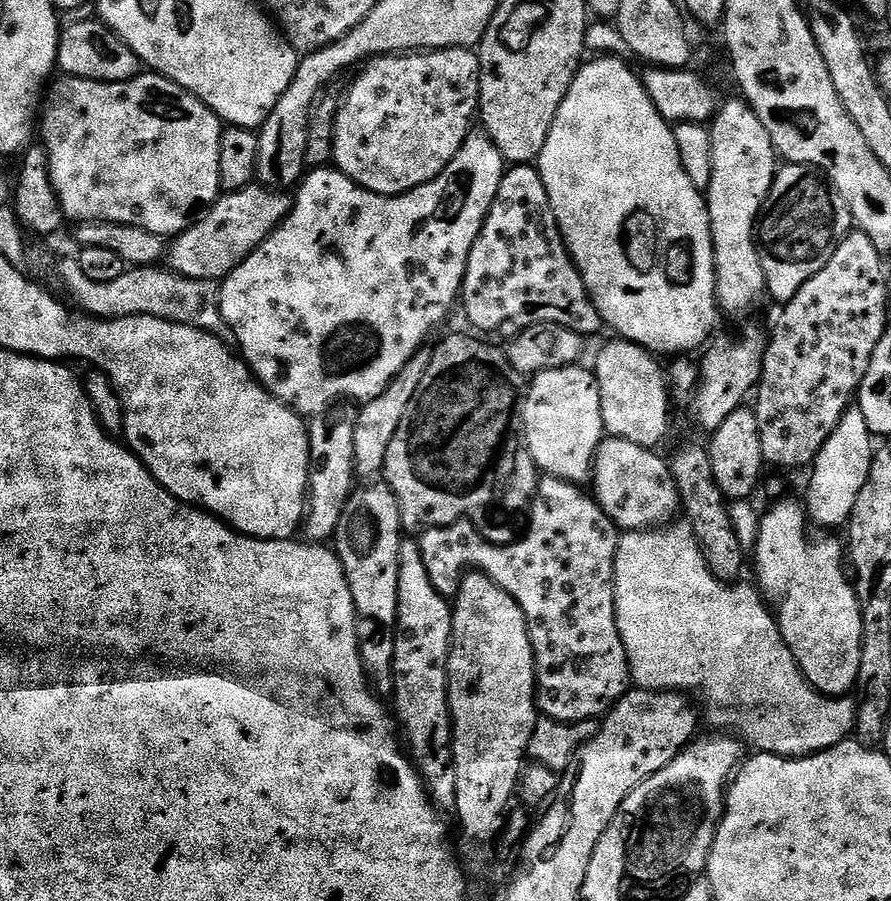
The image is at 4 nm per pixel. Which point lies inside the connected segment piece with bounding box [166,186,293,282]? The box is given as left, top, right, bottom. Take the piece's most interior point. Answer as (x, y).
(213, 246)

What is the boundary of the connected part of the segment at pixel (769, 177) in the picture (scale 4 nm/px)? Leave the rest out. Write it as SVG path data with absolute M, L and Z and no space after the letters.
M735 98L719 105L710 121L714 174L706 193L714 262L716 263L716 299L719 307L732 316L744 316L760 299L765 299L766 285L756 247L756 225L762 201L772 189L778 171L778 153L766 126L754 114L747 100Z

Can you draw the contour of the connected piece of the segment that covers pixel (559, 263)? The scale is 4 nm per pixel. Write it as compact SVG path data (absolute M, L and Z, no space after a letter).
M517 164L505 171L486 222L470 250L462 289L462 308L463 304L464 316L477 328L477 333L495 333L496 328L507 321L515 321L521 326L566 326L585 338L605 331L604 319L600 317L594 302L588 297L580 271L576 269L576 263L572 261L568 247L564 244L560 227L554 218L554 210L550 206L550 194L546 194L546 186L540 177L539 167Z

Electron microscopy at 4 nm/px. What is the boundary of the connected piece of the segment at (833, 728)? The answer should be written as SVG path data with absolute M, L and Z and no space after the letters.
M673 522L667 526L661 526L659 528L653 528L651 530L645 530L643 532L625 531L623 535L621 535L620 545L618 546L618 550L616 551L614 578L616 579L616 625L618 626L618 634L620 635L620 637L622 638L622 642L624 643L624 649L626 650L626 654L628 655L628 669L632 671L632 684L635 685L637 689L647 690L649 692L679 692L681 694L692 694L692 691L694 691L695 688L705 688L705 690L708 691L708 700L713 704L714 707L721 708L722 711L729 712L729 714L732 716L736 716L740 712L740 720L730 721L727 731L739 737L739 739L743 741L745 745L751 746L751 744L753 744L753 749L755 749L756 752L769 752L769 754L771 754L772 756L786 756L789 758L814 756L817 752L825 752L826 749L832 748L835 744L841 744L843 740L847 740L853 735L856 726L856 700L852 698L833 698L830 696L823 696L821 692L816 691L816 689L808 683L808 680L804 676L804 673L801 672L800 667L796 664L794 654L789 650L789 648L786 646L786 642L782 638L777 617L773 615L773 613L772 616L770 613L768 613L767 606L763 604L763 602L765 603L765 601L761 599L759 595L756 595L757 597L748 596L748 592L746 589L736 588L740 586L733 586L731 583L719 580L718 578L714 578L714 574L710 574L710 570L708 569L708 567L706 566L706 562L704 561L704 556L700 552L698 542L696 541L696 539L694 538L694 534L692 533L691 524L687 522Z

